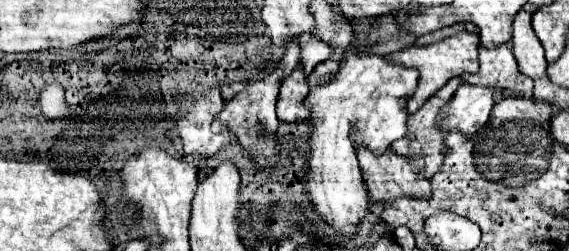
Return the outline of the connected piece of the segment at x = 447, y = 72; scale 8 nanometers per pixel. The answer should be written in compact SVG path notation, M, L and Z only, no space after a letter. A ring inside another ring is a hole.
M466 30L458 32L456 36L452 38L446 38L438 44L432 44L432 46L426 46L426 48L418 48L418 46L412 46L408 50L400 50L400 52L392 52L392 54L386 54L384 58L388 58L388 62L392 64L402 64L402 66L408 66L408 68L416 68L418 70L418 88L416 92L412 94L412 98L408 100L408 114L416 114L416 110L436 92L440 90L440 86L444 86L448 80L452 78L458 78L466 72L476 72L478 70L478 34L468 34Z

